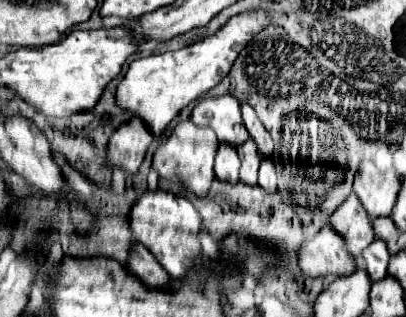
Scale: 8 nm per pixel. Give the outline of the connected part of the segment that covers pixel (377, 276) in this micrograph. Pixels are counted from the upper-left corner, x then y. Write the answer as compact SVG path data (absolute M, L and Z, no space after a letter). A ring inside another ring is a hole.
M369 248L363 250L363 258L365 258L365 268L371 276L371 280L383 280L387 276L387 266L389 266L389 254L385 254L383 260L379 260L375 254L369 252Z

